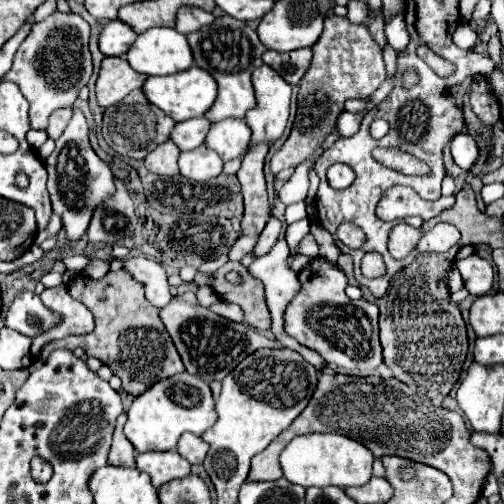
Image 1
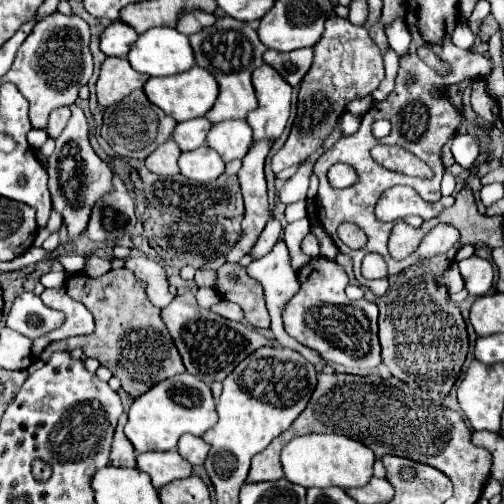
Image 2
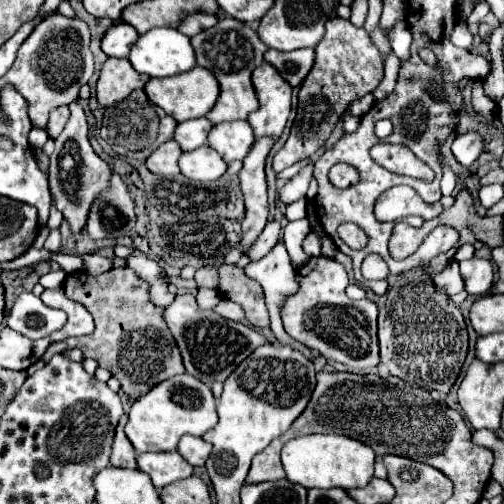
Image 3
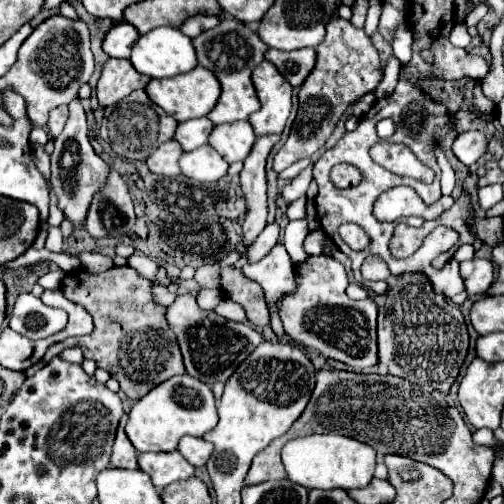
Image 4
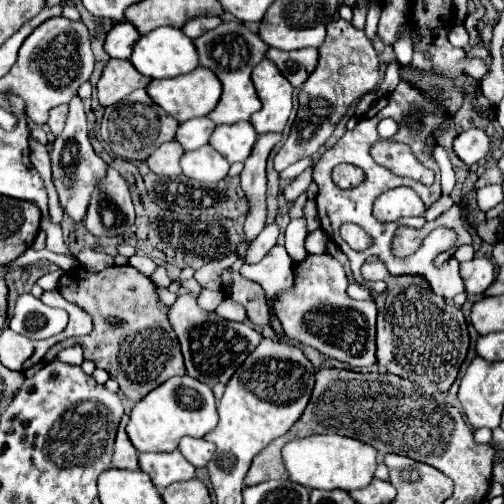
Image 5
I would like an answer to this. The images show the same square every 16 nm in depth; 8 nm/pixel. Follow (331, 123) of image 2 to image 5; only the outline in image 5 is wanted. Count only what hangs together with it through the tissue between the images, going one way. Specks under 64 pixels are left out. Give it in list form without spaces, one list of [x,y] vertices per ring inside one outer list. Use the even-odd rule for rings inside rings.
[[[342,18],[332,20],[332,24],[328,24],[328,36],[324,44],[320,44],[318,48],[316,70],[312,72],[312,76],[308,76],[308,80],[300,88],[298,114],[286,144],[274,156],[274,170],[282,172],[290,164],[302,158],[310,158],[314,152],[318,152],[324,146],[324,142],[332,136],[336,124],[348,112],[348,108],[364,94],[376,88],[376,84],[380,82],[378,68],[380,68],[378,52],[374,50],[364,30],[354,28],[348,20]]]

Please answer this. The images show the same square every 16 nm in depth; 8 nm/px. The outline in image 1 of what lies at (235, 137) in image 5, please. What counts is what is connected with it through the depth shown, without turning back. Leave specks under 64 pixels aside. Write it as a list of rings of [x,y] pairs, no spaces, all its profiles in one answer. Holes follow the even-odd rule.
[[[220,120],[214,122],[206,136],[206,146],[220,154],[222,160],[242,158],[248,148],[250,130],[244,120]]]

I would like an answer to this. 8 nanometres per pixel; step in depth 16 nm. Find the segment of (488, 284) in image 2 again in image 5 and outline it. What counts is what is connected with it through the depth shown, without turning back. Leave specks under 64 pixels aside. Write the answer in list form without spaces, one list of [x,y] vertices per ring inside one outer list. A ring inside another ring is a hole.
[[[472,258],[460,264],[460,276],[468,294],[484,294],[494,280],[494,264],[486,258]]]

